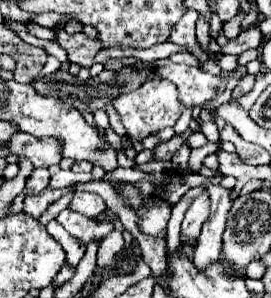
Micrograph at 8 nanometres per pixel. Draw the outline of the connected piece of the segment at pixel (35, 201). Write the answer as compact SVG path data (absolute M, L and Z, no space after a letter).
M75 185L71 187L63 187L63 189L43 189L39 195L27 195L25 197L25 213L31 217L39 217L51 203L55 203L57 199L61 199L63 195L75 191Z

